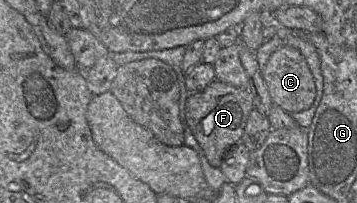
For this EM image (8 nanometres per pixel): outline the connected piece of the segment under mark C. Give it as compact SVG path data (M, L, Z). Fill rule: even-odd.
M284 45L269 57L262 72L273 104L289 114L309 109L316 97L316 87L313 75L301 52Z

